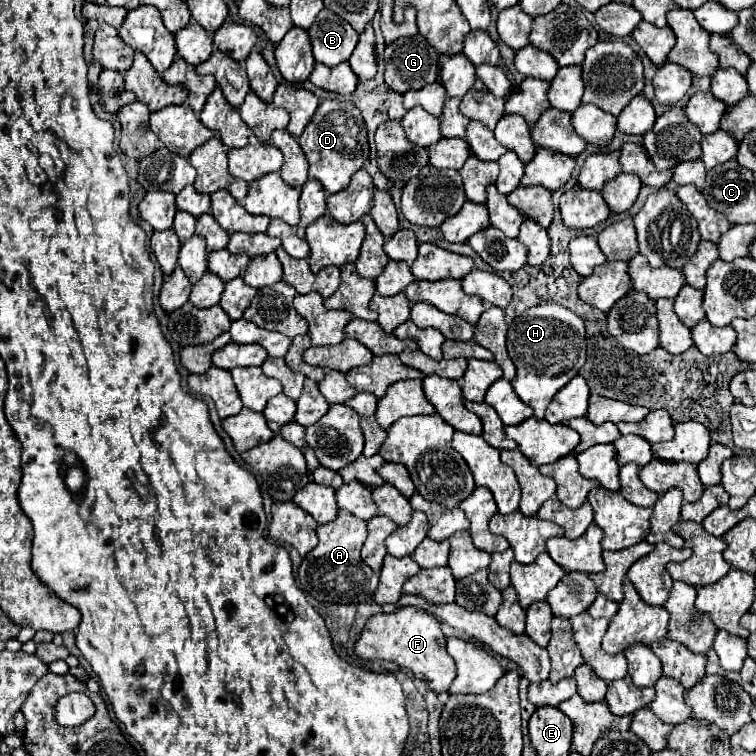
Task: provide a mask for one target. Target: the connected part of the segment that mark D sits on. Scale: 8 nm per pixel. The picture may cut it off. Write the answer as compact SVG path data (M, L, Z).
M324 100L298 142L310 164L310 178L318 180L328 194L344 190L350 184L352 174L358 172L370 156L364 120L360 116L360 110L348 100Z

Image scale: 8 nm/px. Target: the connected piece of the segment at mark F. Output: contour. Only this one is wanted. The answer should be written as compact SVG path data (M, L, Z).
M404 606L396 612L372 616L360 634L354 652L366 660L388 660L412 670L412 674L418 680L424 680L436 694L448 692L456 676L456 666L452 656L446 652L446 640L440 630L440 622L416 606Z

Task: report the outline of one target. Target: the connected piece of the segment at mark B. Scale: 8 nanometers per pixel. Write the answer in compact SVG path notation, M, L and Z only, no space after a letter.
M322 10L316 16L308 34L312 40L314 60L330 68L346 62L358 44L358 32L330 10Z

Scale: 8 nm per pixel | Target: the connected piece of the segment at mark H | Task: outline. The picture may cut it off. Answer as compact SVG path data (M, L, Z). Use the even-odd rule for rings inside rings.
M538 304L534 308L528 308L522 316L518 316L510 326L508 326L508 354L518 370L516 380L512 380L514 392L520 396L524 404L528 404L534 410L534 416L538 420L544 418L546 406L552 402L554 394L560 392L584 366L586 362L586 332L584 332L584 322L580 316L570 312L564 306L558 304Z

